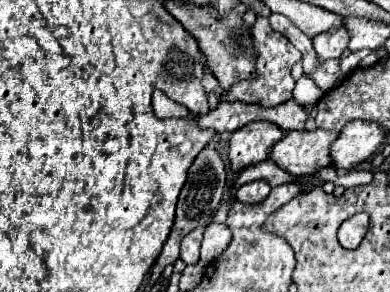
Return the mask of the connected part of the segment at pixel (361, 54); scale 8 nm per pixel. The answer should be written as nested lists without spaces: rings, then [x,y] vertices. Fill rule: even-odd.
[[[363,49],[357,52],[352,52],[349,56],[342,58],[339,64],[341,72],[345,75],[348,74],[357,67],[360,60],[362,60],[365,56],[369,55],[373,51],[374,50]]]

